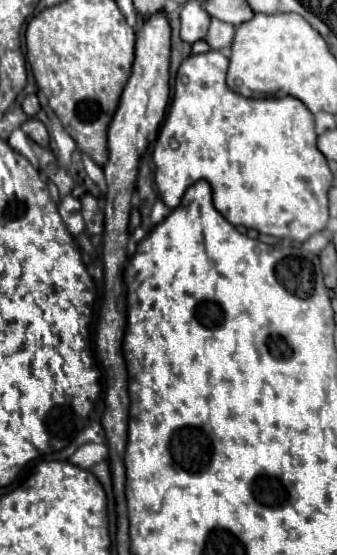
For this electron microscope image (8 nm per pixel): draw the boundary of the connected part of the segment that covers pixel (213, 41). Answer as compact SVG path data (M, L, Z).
M211 18L211 26L209 26L209 30L207 30L205 42L207 42L213 50L231 46L231 44L233 44L233 38L235 38L235 26L233 26L233 24L227 24L227 22L221 22L221 20L217 20L217 18Z

